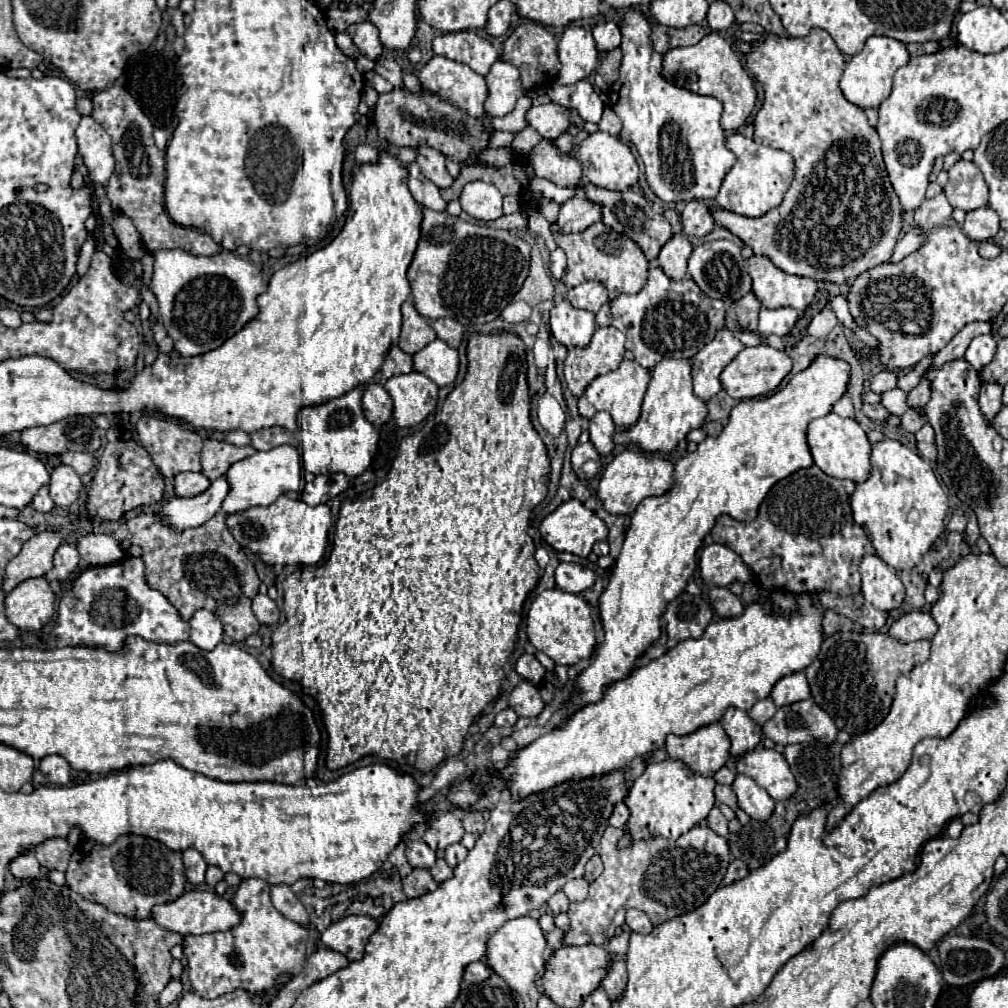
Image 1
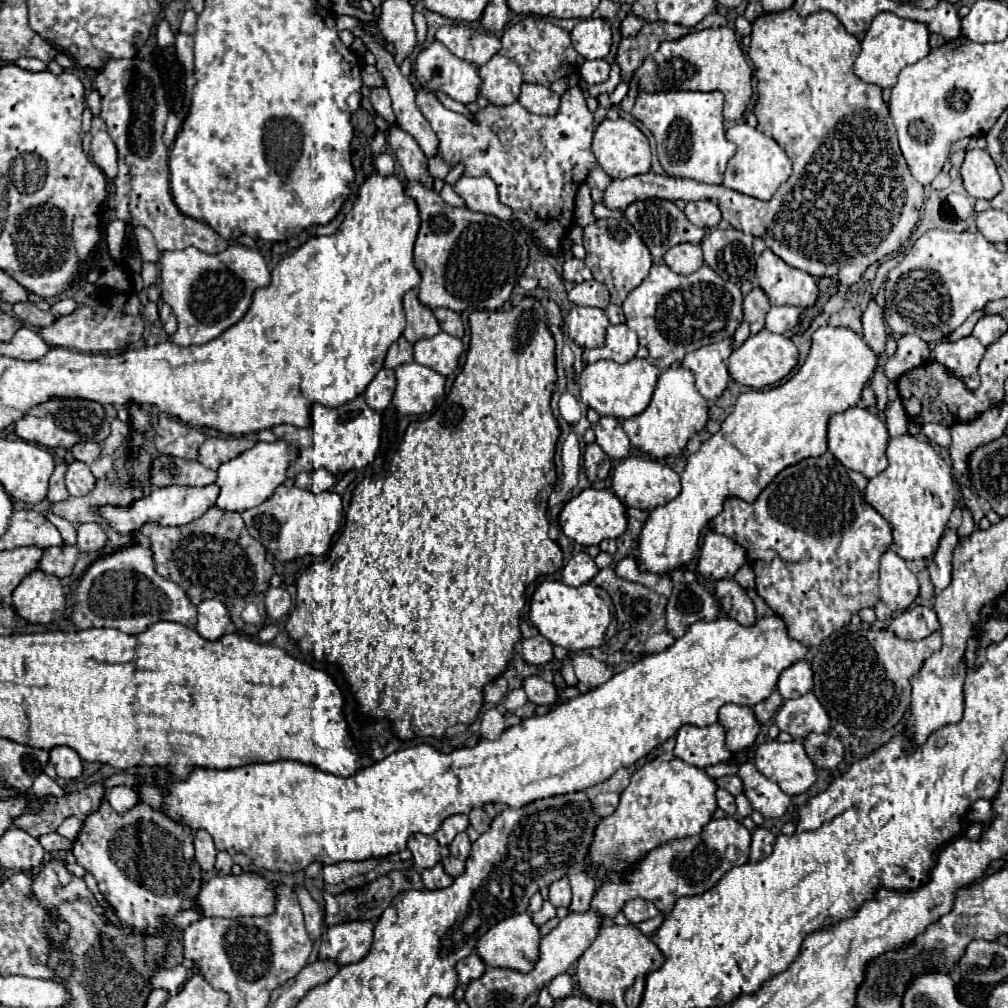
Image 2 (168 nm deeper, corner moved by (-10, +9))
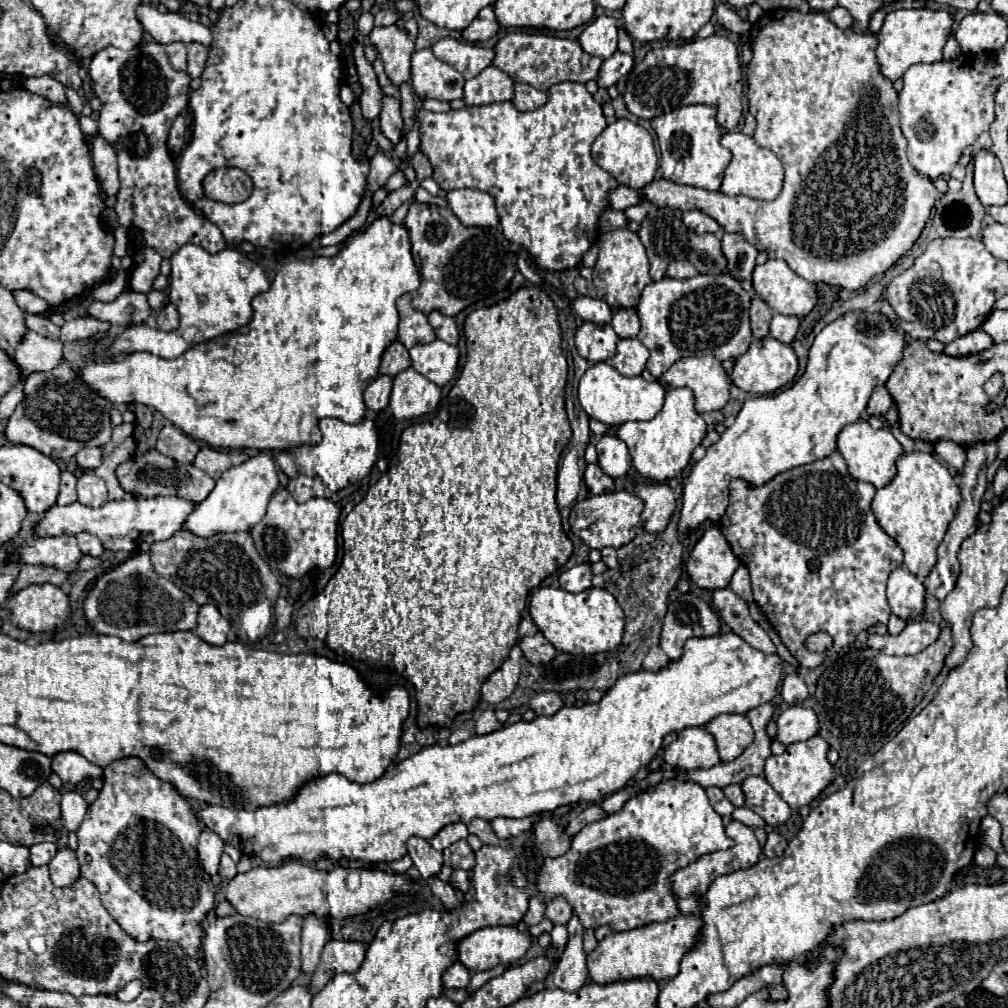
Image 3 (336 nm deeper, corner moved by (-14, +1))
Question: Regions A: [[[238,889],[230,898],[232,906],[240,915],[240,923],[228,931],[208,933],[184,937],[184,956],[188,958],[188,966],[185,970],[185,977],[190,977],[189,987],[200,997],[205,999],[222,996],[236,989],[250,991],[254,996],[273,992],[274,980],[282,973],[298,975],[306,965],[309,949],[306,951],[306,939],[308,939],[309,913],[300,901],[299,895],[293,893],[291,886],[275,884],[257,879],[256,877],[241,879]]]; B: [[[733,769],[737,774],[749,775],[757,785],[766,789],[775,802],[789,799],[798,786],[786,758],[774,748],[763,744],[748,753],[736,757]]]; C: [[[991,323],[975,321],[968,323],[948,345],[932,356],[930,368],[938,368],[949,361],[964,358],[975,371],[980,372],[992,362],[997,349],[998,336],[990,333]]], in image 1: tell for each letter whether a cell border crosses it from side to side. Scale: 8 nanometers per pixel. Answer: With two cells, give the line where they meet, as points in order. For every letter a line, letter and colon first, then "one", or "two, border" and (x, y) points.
A: two, border (271, 886), (269, 889), (271, 904), (286, 917), (308, 925)
B: one
C: two, border (989, 333), (978, 334), (967, 346), (964, 357)

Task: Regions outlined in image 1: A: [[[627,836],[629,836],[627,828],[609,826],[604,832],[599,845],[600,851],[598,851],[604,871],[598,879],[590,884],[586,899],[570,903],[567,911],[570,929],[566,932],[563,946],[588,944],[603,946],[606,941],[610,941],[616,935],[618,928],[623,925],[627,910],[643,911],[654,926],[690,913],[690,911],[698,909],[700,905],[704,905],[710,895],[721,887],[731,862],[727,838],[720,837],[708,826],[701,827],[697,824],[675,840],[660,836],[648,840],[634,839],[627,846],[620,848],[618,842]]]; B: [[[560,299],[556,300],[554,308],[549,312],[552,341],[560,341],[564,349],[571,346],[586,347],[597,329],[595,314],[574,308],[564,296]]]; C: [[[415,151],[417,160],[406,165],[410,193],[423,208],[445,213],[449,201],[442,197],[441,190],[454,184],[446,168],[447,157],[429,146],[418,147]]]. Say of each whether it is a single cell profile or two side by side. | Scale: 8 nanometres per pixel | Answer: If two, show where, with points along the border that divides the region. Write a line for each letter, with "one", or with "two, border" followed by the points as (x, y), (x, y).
A: one
B: one
C: two, border (415, 162), (420, 171), (440, 190)

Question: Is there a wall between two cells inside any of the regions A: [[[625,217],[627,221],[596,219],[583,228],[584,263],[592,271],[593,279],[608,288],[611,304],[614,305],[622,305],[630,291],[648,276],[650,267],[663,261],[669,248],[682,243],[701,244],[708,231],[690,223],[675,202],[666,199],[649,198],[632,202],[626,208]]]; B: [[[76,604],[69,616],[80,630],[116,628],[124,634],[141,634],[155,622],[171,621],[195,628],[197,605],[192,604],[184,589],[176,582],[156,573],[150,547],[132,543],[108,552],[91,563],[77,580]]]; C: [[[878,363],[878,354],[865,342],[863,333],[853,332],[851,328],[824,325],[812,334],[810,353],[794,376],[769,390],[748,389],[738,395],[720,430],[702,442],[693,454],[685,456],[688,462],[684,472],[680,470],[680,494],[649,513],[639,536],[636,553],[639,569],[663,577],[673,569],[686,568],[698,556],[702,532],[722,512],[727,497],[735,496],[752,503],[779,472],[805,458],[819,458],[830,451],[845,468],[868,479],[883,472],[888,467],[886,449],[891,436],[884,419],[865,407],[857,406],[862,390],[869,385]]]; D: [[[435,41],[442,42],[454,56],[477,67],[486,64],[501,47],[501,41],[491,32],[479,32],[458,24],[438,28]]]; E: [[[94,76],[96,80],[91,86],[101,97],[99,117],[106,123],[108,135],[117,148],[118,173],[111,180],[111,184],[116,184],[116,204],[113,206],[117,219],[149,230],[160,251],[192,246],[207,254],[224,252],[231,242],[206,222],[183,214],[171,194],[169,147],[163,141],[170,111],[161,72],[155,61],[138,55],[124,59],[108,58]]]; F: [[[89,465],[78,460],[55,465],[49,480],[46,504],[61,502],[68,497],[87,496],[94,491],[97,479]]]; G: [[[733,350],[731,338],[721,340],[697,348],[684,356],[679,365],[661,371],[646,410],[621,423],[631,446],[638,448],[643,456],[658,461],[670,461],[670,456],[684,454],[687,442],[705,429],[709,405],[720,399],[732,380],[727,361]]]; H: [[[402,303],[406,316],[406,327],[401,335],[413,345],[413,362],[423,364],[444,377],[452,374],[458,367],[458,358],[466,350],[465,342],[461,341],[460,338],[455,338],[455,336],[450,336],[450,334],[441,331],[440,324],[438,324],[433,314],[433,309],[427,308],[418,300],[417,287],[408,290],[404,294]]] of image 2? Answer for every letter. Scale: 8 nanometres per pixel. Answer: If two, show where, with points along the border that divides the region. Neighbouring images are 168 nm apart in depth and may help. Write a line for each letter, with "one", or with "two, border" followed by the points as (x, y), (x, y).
A: two, border (627, 220), (647, 248), (653, 263)
B: one
C: two, border (856, 406), (834, 413), (829, 418), (826, 426), (826, 447), (828, 450)
D: one
E: one
F: two, border (68, 462), (64, 474), (64, 485), (71, 496)
G: two, border (679, 365), (693, 375), (697, 391), (709, 404)
H: two, border (441, 331), (430, 337), (418, 339), (412, 344)

